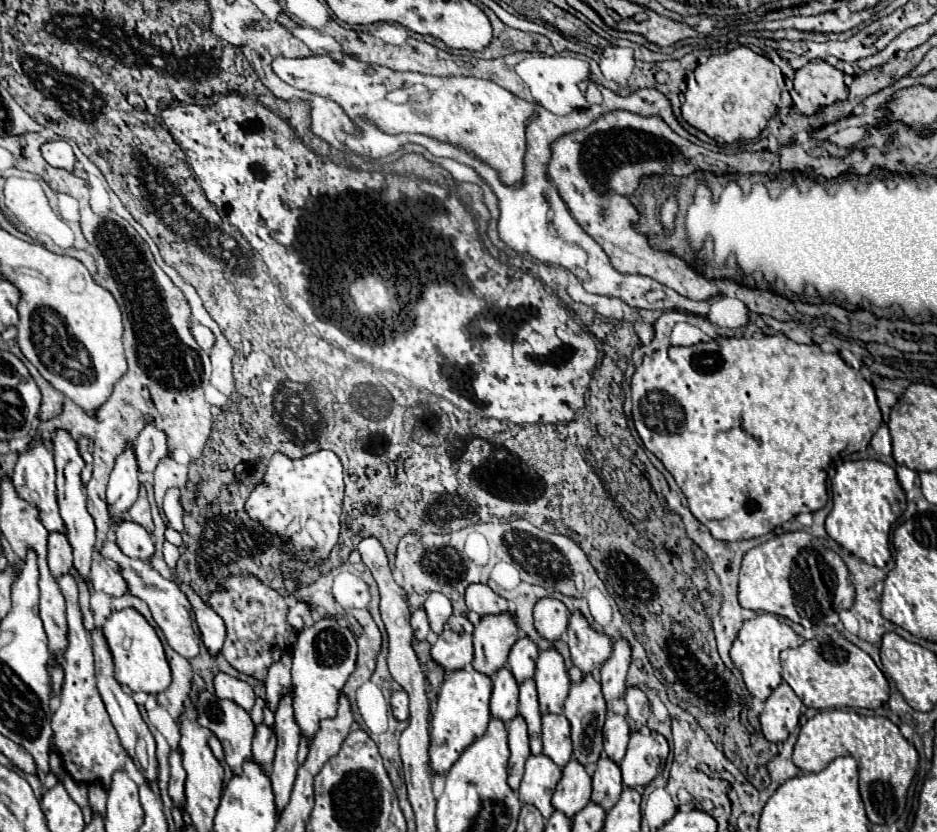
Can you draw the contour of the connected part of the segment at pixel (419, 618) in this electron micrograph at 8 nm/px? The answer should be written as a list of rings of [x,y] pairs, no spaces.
[[[417,609],[413,615],[411,615],[411,627],[413,627],[413,633],[419,641],[423,641],[429,633],[429,621],[427,621],[427,615],[423,609]]]

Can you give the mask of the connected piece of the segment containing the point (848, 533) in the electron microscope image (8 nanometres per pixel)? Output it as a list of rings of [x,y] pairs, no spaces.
[[[875,459],[845,461],[837,467],[837,473],[831,479],[831,499],[833,509],[825,521],[827,535],[865,563],[885,567],[891,559],[891,525],[905,511],[905,493],[897,483],[895,469]]]

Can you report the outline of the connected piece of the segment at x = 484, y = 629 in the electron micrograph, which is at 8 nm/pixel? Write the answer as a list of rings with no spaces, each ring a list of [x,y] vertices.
[[[487,615],[473,631],[475,659],[473,669],[493,677],[507,663],[509,649],[517,641],[517,625],[513,615]]]

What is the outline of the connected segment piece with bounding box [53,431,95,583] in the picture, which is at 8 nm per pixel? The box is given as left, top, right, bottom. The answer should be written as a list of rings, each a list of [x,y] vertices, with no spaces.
[[[57,431],[55,433],[55,441],[53,441],[53,457],[55,457],[55,467],[57,467],[57,501],[59,501],[59,509],[61,509],[61,517],[67,525],[67,537],[71,541],[71,549],[73,549],[73,567],[77,569],[77,573],[81,575],[81,579],[85,583],[89,583],[89,567],[91,567],[91,559],[95,553],[95,523],[87,511],[87,503],[85,503],[85,491],[81,485],[81,469],[85,467],[77,443],[71,439],[71,435],[67,431]]]

